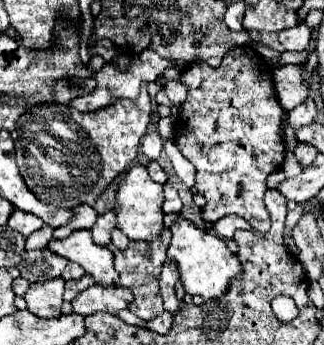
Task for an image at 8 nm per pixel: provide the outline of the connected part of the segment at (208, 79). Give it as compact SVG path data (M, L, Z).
M241 45L225 53L223 63L211 69L205 61L191 63L181 71L181 83L189 87L189 97L185 99L175 125L175 143L179 151L195 165L195 191L199 191L207 203L203 207L205 221L217 221L229 213L235 213L251 223L259 233L269 231L271 221L263 205L263 195L267 191L267 177L281 169L285 161L285 141L283 141L283 113L277 95L273 93L271 67L265 59L251 47Z

